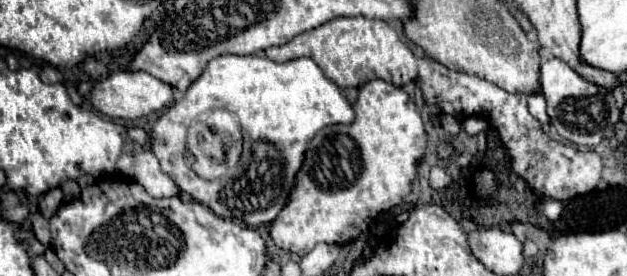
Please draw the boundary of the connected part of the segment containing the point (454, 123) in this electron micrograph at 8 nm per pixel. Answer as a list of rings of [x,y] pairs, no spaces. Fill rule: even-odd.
[[[442,115],[440,117],[440,121],[442,121],[442,127],[446,129],[446,133],[448,135],[458,135],[460,133],[460,123],[458,123],[458,119],[456,117],[450,117],[450,115]]]

